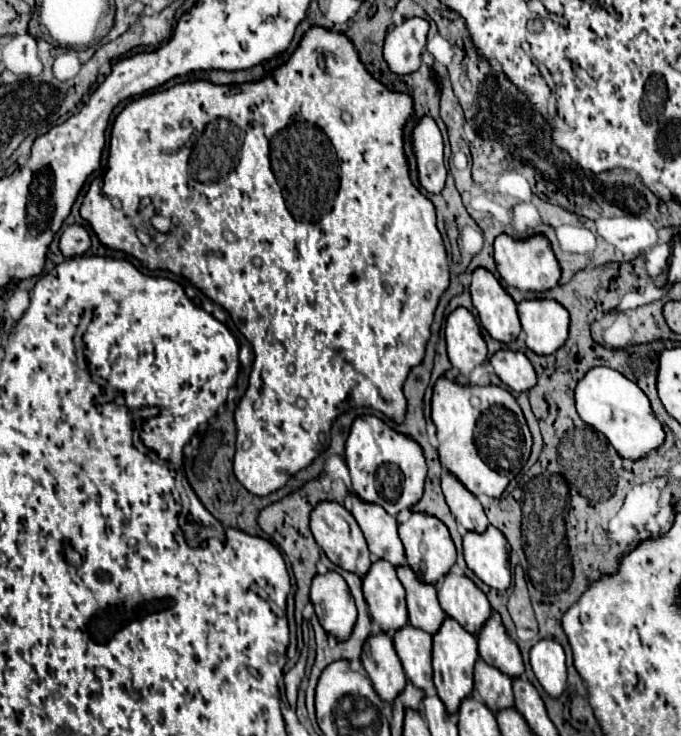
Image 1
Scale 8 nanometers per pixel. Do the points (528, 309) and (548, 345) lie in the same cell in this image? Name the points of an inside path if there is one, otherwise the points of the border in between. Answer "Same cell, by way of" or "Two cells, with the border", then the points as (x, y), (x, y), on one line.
Same cell, by way of (539, 325)

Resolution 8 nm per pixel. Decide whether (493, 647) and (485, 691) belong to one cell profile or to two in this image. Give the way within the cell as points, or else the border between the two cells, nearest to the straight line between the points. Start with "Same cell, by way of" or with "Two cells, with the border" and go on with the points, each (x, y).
Two cells, with the border (480, 657), (487, 664), (495, 666), (495, 668), (498, 668), (512, 679)

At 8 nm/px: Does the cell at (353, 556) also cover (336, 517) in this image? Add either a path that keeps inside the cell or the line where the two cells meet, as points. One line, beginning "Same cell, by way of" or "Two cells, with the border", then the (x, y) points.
Same cell, by way of (354, 554), (350, 544)

